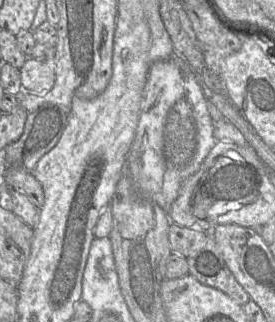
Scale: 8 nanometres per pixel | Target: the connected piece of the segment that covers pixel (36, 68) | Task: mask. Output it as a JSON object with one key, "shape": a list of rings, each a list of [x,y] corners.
{"shape":[[[27,57],[19,69],[21,90],[46,93],[55,82],[54,60]]]}

